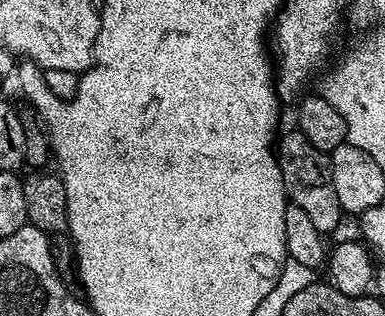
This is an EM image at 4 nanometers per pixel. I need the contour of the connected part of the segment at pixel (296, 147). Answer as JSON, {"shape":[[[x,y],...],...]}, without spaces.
{"shape":[[[291,130],[283,140],[281,137],[277,141],[276,155],[289,203],[304,210],[318,232],[330,234],[343,220],[344,213],[340,198],[336,198],[336,186],[332,186],[327,157],[297,130]]]}

